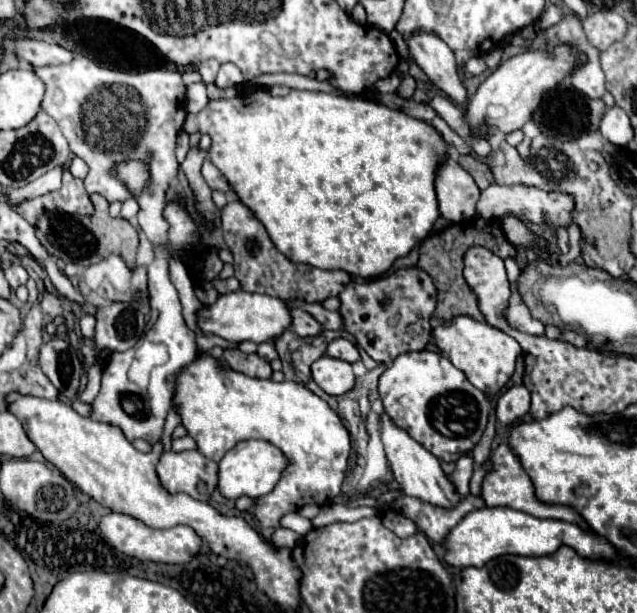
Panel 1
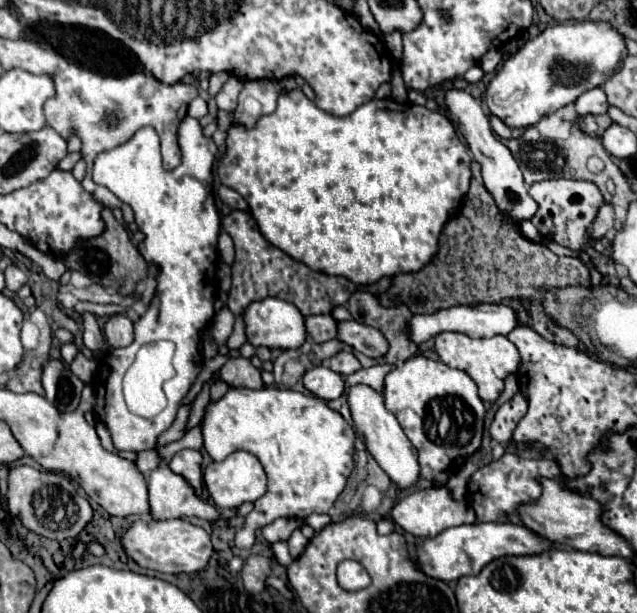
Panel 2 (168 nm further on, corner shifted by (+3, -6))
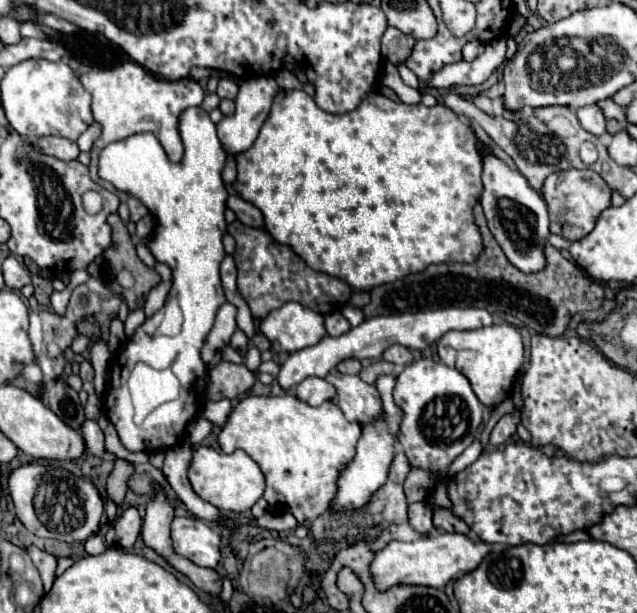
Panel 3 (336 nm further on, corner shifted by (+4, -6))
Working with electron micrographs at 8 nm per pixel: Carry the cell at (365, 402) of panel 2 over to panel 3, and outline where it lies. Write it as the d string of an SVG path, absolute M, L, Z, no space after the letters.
M330 370L324 380L334 384L338 392L338 406L350 422L356 420L364 426L382 412L378 390L372 384L360 380L360 376L350 376L338 370Z

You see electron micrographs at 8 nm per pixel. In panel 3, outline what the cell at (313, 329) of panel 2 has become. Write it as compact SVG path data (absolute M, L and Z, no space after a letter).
M334 312L326 316L326 330L328 330L328 336L340 336L350 330L350 322L340 312Z

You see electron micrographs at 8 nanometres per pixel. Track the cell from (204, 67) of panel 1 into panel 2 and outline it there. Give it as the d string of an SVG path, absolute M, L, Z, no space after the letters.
M227 72L211 74L211 78L209 78L209 90L207 90L207 92L209 92L209 96L215 96L227 80L229 80L229 74L227 74Z

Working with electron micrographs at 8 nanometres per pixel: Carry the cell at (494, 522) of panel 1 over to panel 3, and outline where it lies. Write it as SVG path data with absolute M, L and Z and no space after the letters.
M408 523L390 525L388 530L393 540L401 541L416 537L418 540L414 540L414 542L388 542L386 548L376 552L376 556L370 564L370 574L372 574L374 584L380 592L386 592L398 584L444 588L458 574L466 574L466 572L474 570L478 566L478 562L482 562L482 558L490 552L488 544L474 544L468 536L456 534L456 532L438 532L434 536L421 536Z

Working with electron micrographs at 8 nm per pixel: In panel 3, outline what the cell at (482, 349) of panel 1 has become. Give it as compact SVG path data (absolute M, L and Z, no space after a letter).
M492 324L478 330L450 330L438 340L438 356L444 364L460 370L472 384L474 394L484 406L498 406L510 396L516 372L524 364L520 332L512 324Z

